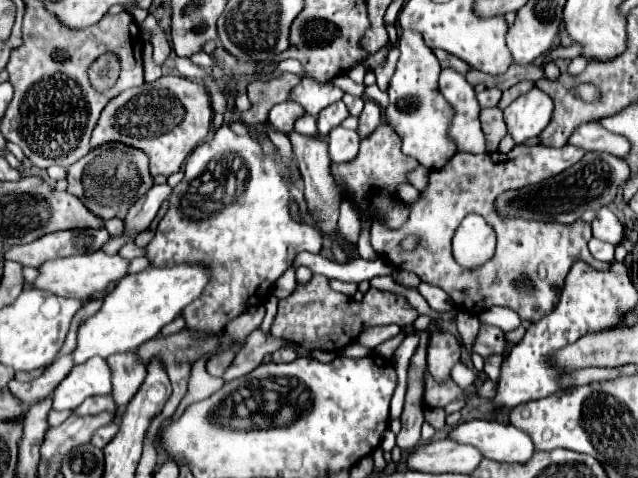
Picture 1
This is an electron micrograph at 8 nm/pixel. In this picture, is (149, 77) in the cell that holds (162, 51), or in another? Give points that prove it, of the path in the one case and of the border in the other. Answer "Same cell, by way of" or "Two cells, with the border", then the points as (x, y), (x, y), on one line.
Two cells, with the border (149, 41), (154, 48), (154, 52), (152, 54), (153, 61), (158, 66), (162, 67)

